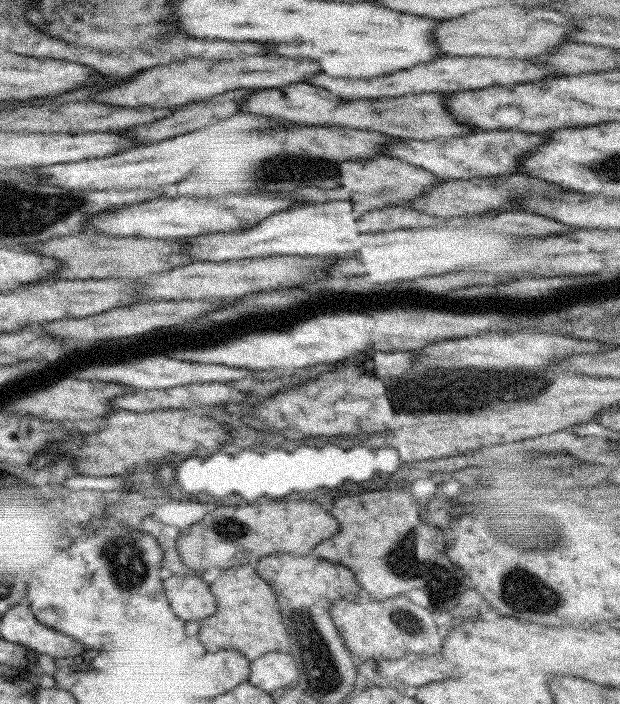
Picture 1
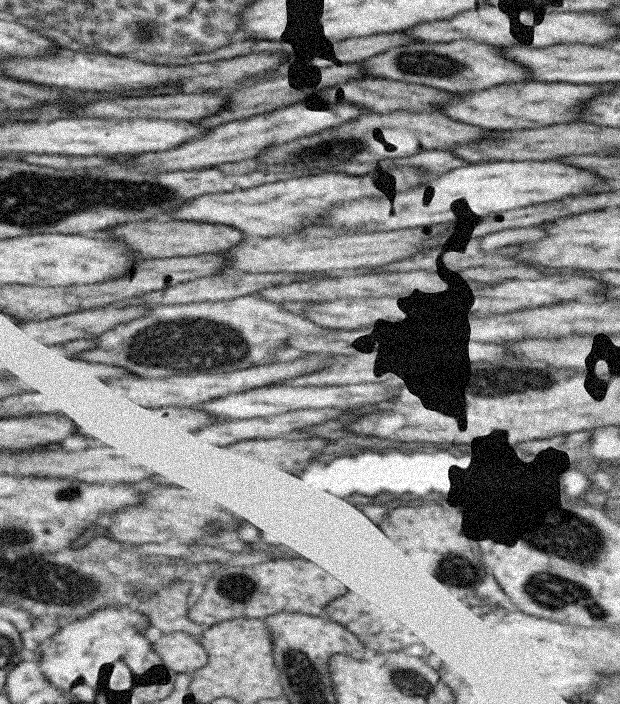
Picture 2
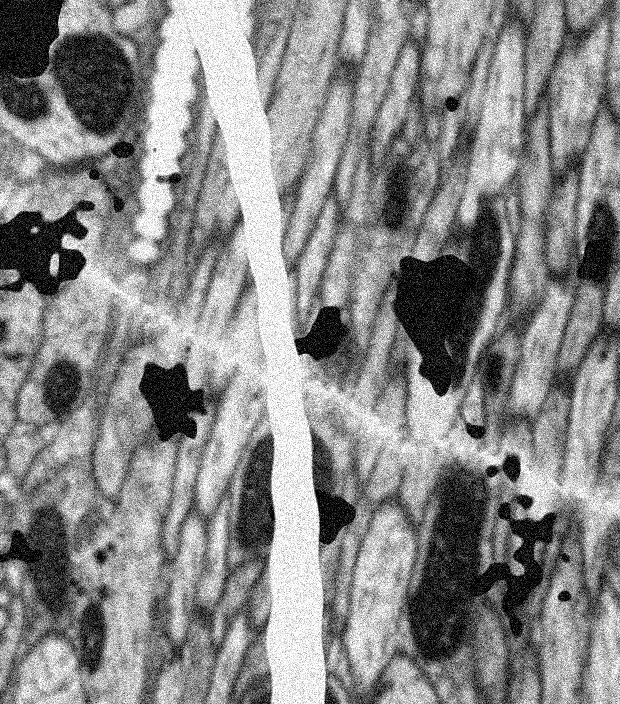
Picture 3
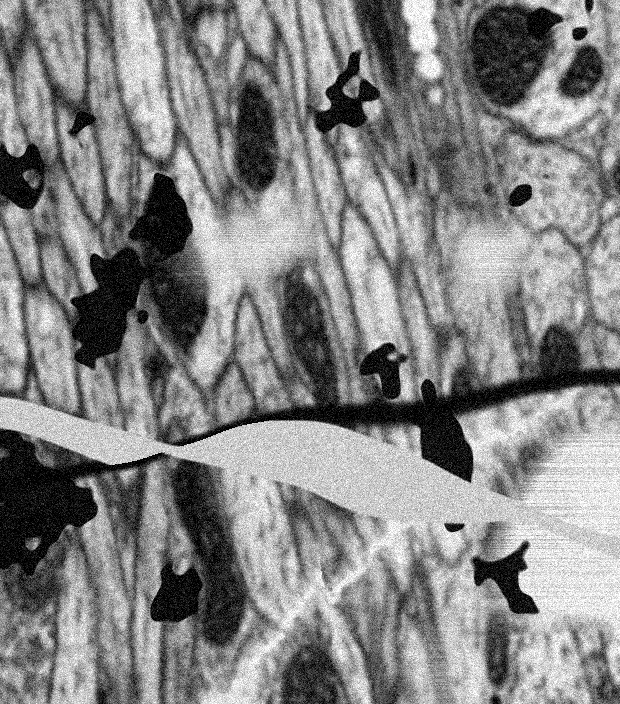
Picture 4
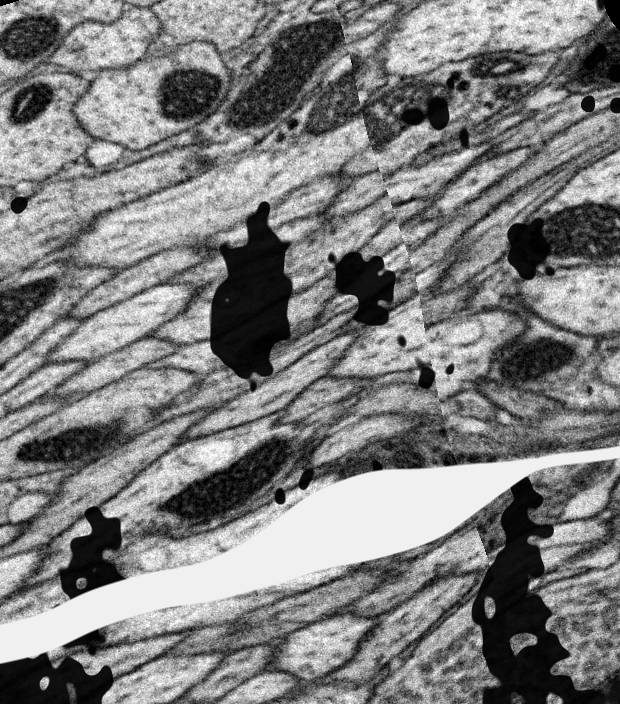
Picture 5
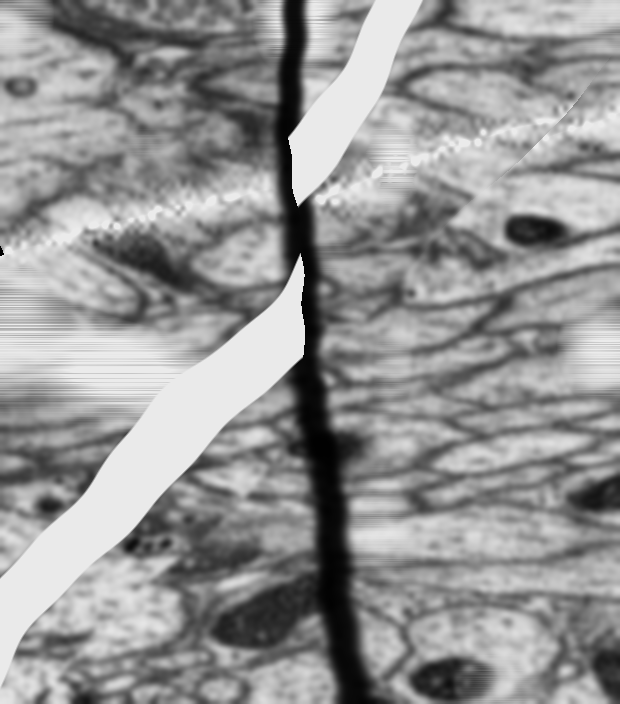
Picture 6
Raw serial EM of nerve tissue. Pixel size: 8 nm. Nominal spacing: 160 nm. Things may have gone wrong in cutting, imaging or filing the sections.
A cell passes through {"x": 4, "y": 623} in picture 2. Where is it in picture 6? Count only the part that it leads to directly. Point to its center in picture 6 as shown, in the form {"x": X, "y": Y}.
{"x": 13, "y": 684}

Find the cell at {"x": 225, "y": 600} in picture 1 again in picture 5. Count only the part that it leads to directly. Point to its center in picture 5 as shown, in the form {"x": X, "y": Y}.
{"x": 225, "y": 8}

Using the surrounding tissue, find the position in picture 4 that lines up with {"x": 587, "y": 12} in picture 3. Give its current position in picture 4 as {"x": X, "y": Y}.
{"x": 48, "y": 10}

